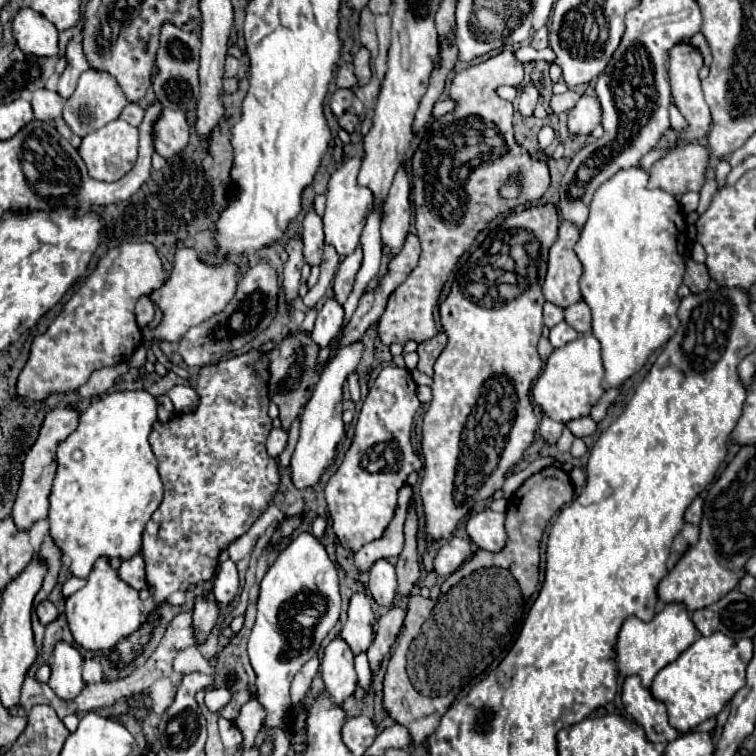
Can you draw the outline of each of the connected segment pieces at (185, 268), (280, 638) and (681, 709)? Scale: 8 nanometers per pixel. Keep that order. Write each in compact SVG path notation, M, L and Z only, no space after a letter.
M179 249L175 253L173 271L165 285L153 293L153 303L159 305L163 311L163 319L155 329L147 329L143 339L147 341L169 341L175 343L183 339L183 335L193 327L199 325L217 313L221 313L237 289L237 267L233 263L225 263L221 267L209 267L197 259L195 249Z
M299 533L291 539L291 543L279 553L273 565L267 569L265 577L259 583L259 599L257 599L257 621L249 637L249 659L257 675L257 701L265 711L267 729L283 729L287 725L291 699L289 687L295 673L319 651L327 633L339 621L341 611L341 595L339 595L339 577L335 563L329 559L327 549L321 539L311 533Z
M723 633L711 637L697 637L697 641L685 649L673 663L665 665L653 679L651 693L667 705L669 723L687 733L691 727L717 717L721 709L733 699L733 695L745 685L745 669L753 657L751 639L731 639Z

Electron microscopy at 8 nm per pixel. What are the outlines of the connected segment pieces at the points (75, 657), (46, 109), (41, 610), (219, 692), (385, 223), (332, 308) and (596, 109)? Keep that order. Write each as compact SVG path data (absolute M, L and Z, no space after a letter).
M61 641L55 647L49 687L63 701L75 699L85 687L85 683L81 679L81 663L83 663L83 659L73 645L67 645L67 643Z
M37 89L37 91L33 93L33 99L31 99L35 117L37 117L39 121L53 121L53 119L61 117L63 103L65 103L65 101L59 97L59 93L49 91L49 89Z
M47 599L37 605L35 613L37 613L37 617L39 617L39 621L41 621L43 625L47 625L47 623L51 623L51 621L57 619L57 609L55 609L55 605L53 605L51 601L47 601Z
M221 687L221 689L209 689L205 693L205 703L211 711L219 711L221 707L225 707L231 699L231 689L229 687Z
M403 165L393 179L381 217L381 243L389 255L397 255L403 249L403 241L409 231L409 189L411 187L407 179L407 169Z
M331 297L331 299L325 301L325 305L323 305L323 307L319 309L319 313L317 313L311 339L313 339L319 347L329 345L331 339L337 335L341 323L343 323L343 307Z
M583 95L569 111L571 135L587 135L601 123L601 105L595 95Z

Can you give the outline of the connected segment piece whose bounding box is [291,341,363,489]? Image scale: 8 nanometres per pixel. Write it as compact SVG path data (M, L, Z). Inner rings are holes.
M355 341L347 347L337 349L337 353L333 355L333 359L327 361L311 399L307 401L303 415L301 415L301 437L297 441L297 447L293 451L291 457L291 477L295 487L305 489L305 487L313 487L317 485L323 469L327 469L335 457L335 447L337 443L343 439L345 429L343 429L343 383L347 381L347 375L355 371L355 367L361 361L361 353L363 353L363 343Z

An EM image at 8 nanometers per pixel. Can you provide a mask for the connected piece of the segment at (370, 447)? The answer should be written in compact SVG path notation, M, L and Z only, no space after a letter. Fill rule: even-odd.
M385 367L369 389L367 399L357 417L355 437L345 453L343 463L325 485L327 511L333 519L333 531L339 543L355 553L363 545L383 537L397 509L397 493L405 485L409 473L421 471L423 463L411 447L411 427L417 409L415 383L407 369Z

